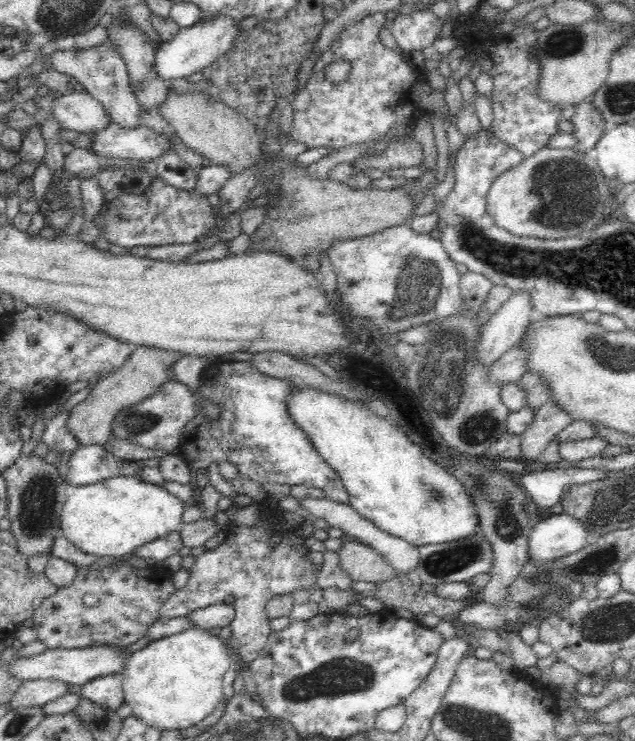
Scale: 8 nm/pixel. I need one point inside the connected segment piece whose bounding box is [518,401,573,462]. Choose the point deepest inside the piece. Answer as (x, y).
(550, 420)

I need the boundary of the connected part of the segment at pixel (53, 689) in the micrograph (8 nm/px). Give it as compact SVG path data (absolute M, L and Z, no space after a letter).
M27 680L18 686L14 696L6 702L6 713L20 707L42 706L66 694L68 685L60 680Z

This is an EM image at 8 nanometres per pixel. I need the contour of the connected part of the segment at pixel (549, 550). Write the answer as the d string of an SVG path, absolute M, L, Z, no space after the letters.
M566 512L552 514L531 528L528 557L536 563L561 558L588 544L589 538L582 521Z

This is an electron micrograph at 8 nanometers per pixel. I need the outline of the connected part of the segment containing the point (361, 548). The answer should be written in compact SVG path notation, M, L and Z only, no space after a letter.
M344 537L338 553L338 565L352 582L381 583L397 576L393 566L375 548L351 537Z

